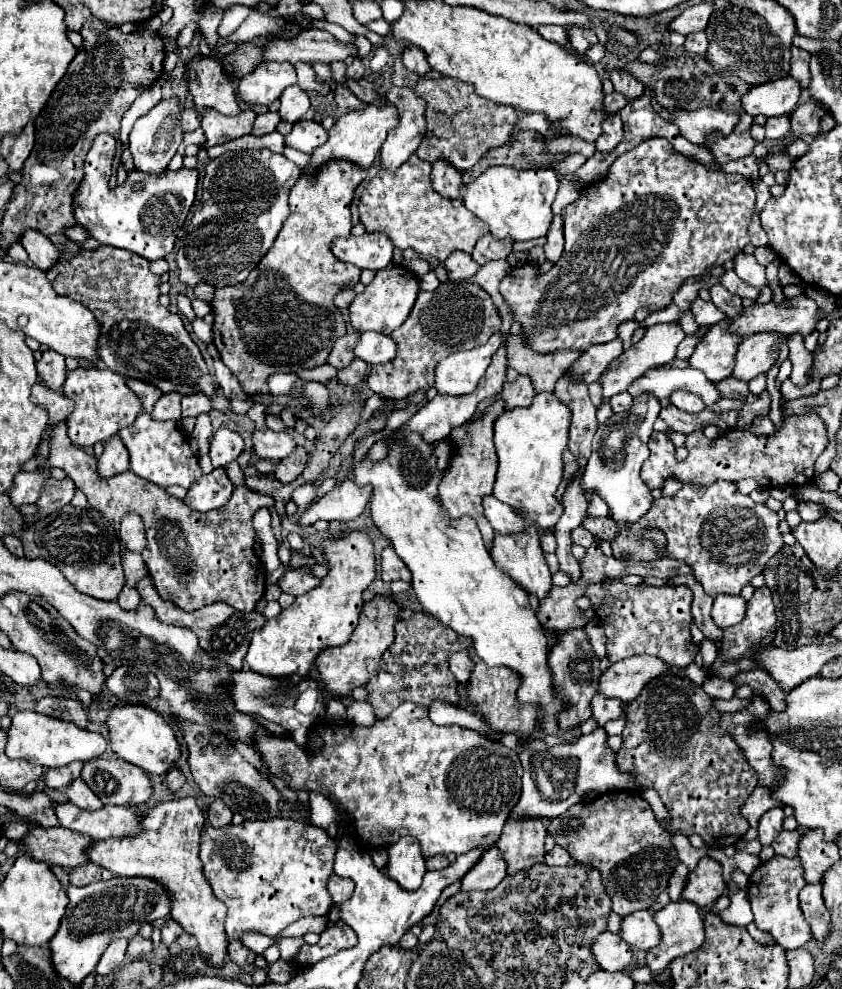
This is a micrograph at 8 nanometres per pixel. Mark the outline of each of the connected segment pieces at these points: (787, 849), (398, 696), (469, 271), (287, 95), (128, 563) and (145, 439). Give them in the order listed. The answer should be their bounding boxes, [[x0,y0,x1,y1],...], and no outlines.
[[771,830,799,858],[369,612,469,720],[443,252,479,280],[279,86,309,122],[123,554,147,588],[119,412,201,488]]

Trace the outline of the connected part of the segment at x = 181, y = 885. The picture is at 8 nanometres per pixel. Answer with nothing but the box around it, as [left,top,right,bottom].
[87,798,229,966]

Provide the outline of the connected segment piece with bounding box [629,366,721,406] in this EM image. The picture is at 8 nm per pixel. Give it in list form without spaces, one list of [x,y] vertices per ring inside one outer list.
[[[653,366],[643,374],[643,378],[637,378],[629,386],[629,394],[633,398],[639,398],[639,394],[655,394],[655,398],[663,400],[669,398],[675,390],[687,390],[695,392],[707,406],[715,404],[721,396],[715,390],[715,386],[705,378],[703,372],[695,368],[665,368],[665,366]]]

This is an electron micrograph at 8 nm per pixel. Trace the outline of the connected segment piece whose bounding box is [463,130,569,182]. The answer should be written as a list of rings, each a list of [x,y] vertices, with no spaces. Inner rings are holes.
[[[519,130],[513,142],[489,150],[477,166],[463,172],[463,182],[471,182],[483,170],[491,166],[511,166],[511,168],[549,168],[555,162],[563,162],[569,154],[551,154],[547,150],[547,138],[537,130]]]

